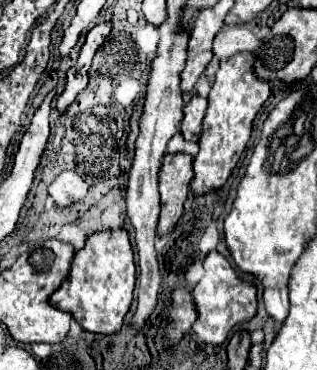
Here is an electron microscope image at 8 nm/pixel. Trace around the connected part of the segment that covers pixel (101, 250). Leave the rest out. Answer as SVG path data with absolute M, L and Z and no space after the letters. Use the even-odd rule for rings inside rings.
M124 228L94 232L88 236L84 248L76 250L70 274L50 296L50 304L64 312L70 312L74 320L88 332L114 334L122 328L122 322L130 308L134 282L136 266L128 232Z

